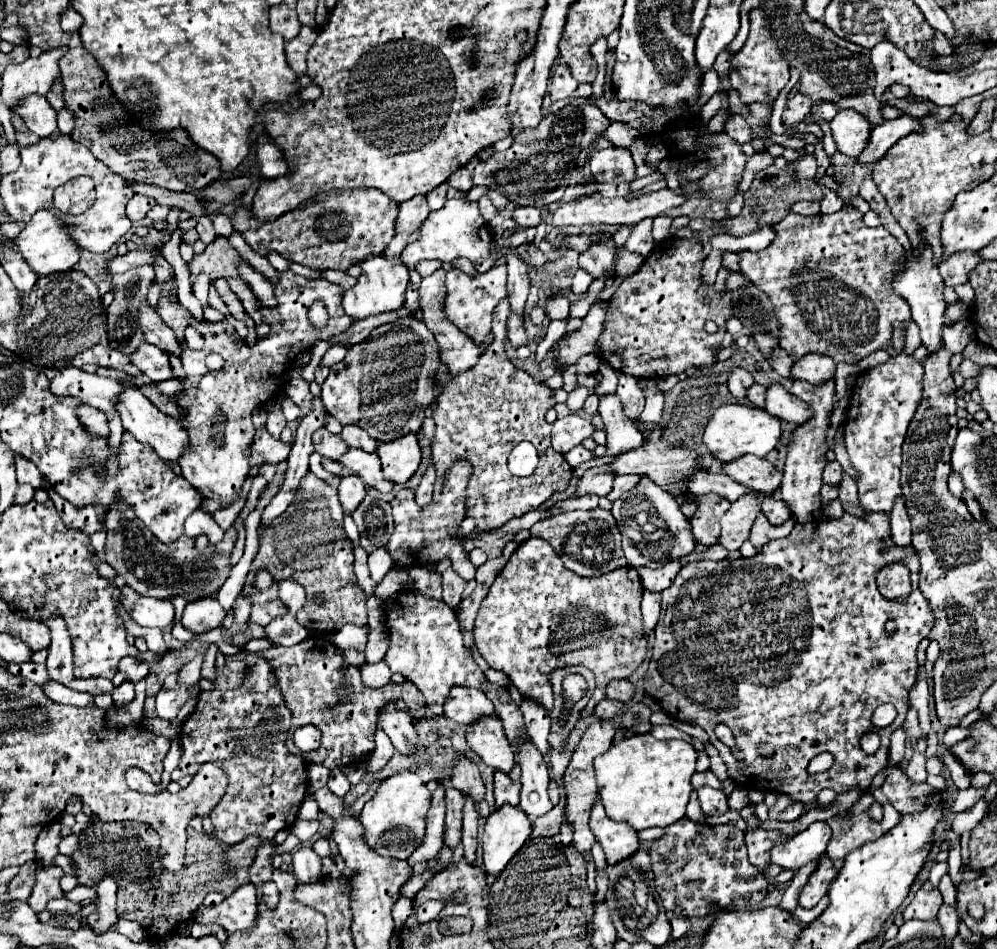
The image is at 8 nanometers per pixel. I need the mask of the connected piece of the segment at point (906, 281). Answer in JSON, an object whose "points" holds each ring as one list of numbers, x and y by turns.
{"points":[[925,246,923,254,919,258,905,258,905,270,895,274,895,282,893,282,893,290,911,306,913,312,913,320,921,330,921,344,927,348,929,354,937,354,941,350,943,344,943,314,945,314,945,300,943,300,943,278,937,270,937,266,933,264,933,254,931,248]]}

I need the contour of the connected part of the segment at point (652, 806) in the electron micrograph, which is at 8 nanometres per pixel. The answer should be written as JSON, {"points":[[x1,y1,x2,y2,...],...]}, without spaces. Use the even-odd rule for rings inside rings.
{"points":[[639,734,613,744,605,754,595,758,599,796,607,810,607,816,615,822,627,822,635,830,645,830,653,826,665,828,675,824,685,816,685,808,693,790,691,776,695,774,695,762,697,762,697,752,685,740,657,740,651,734]]}

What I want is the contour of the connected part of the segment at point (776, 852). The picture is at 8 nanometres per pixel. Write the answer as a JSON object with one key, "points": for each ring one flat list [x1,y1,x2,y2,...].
{"points":[[813,822,809,828,795,834,785,844,775,844,771,850,771,860,783,870,799,870,807,862,825,854,829,838,831,828,827,822]]}

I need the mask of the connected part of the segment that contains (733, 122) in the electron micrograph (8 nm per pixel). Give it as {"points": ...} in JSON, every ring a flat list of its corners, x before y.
{"points":[[731,116,731,118,727,120,727,124,725,124,725,130,727,130,727,134,729,134,735,142,739,142,739,144,751,142,751,128,749,128,749,124,745,122,743,116]]}

